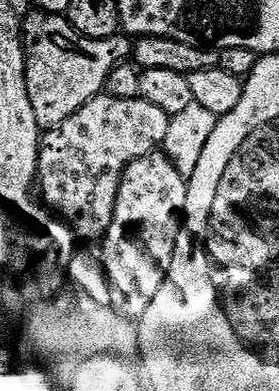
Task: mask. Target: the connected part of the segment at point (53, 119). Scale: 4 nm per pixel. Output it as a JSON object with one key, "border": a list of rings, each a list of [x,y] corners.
{"border":[[[103,54],[101,58],[67,58],[59,62],[61,64],[57,68],[49,68],[51,74],[47,74],[47,68],[25,72],[26,92],[30,95],[37,127],[41,130],[48,130],[67,122],[67,118],[78,112],[88,100],[102,95],[106,91],[105,83],[108,82],[109,75],[115,70],[115,66],[122,63],[119,54],[115,58],[113,54]]]}

